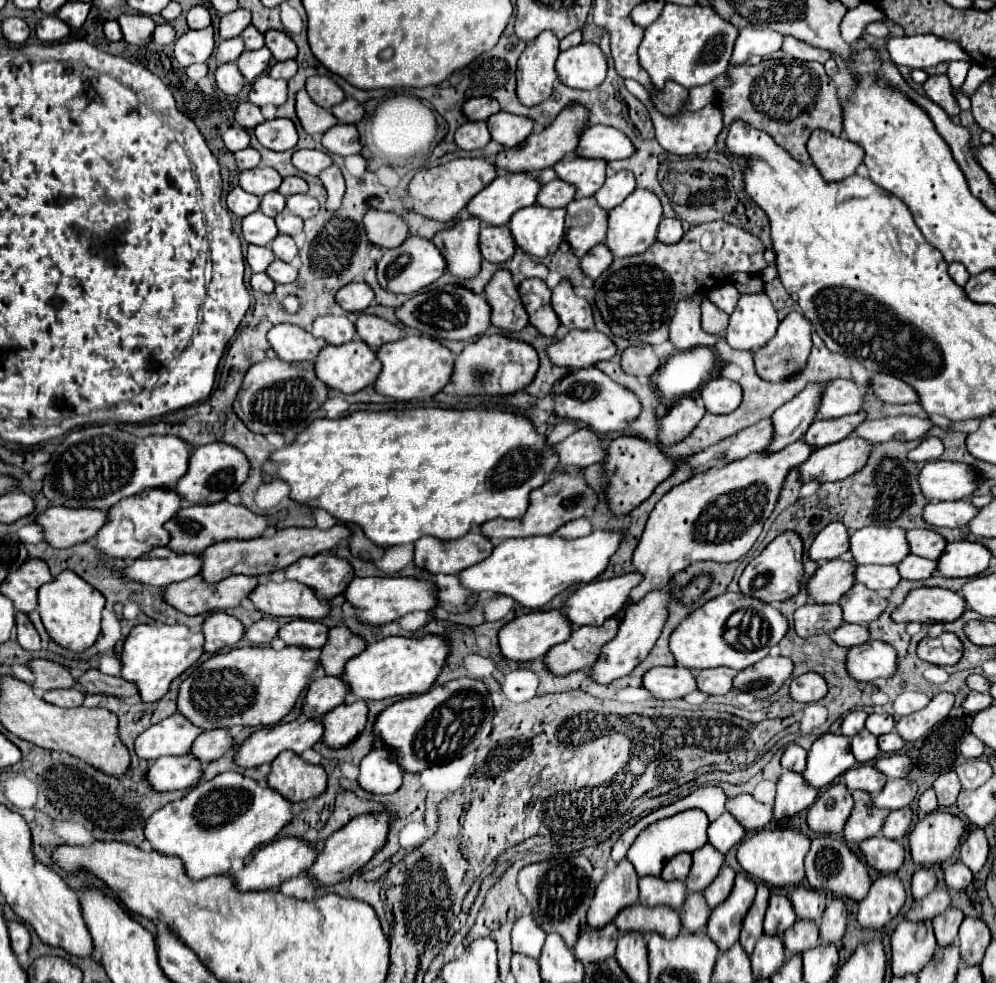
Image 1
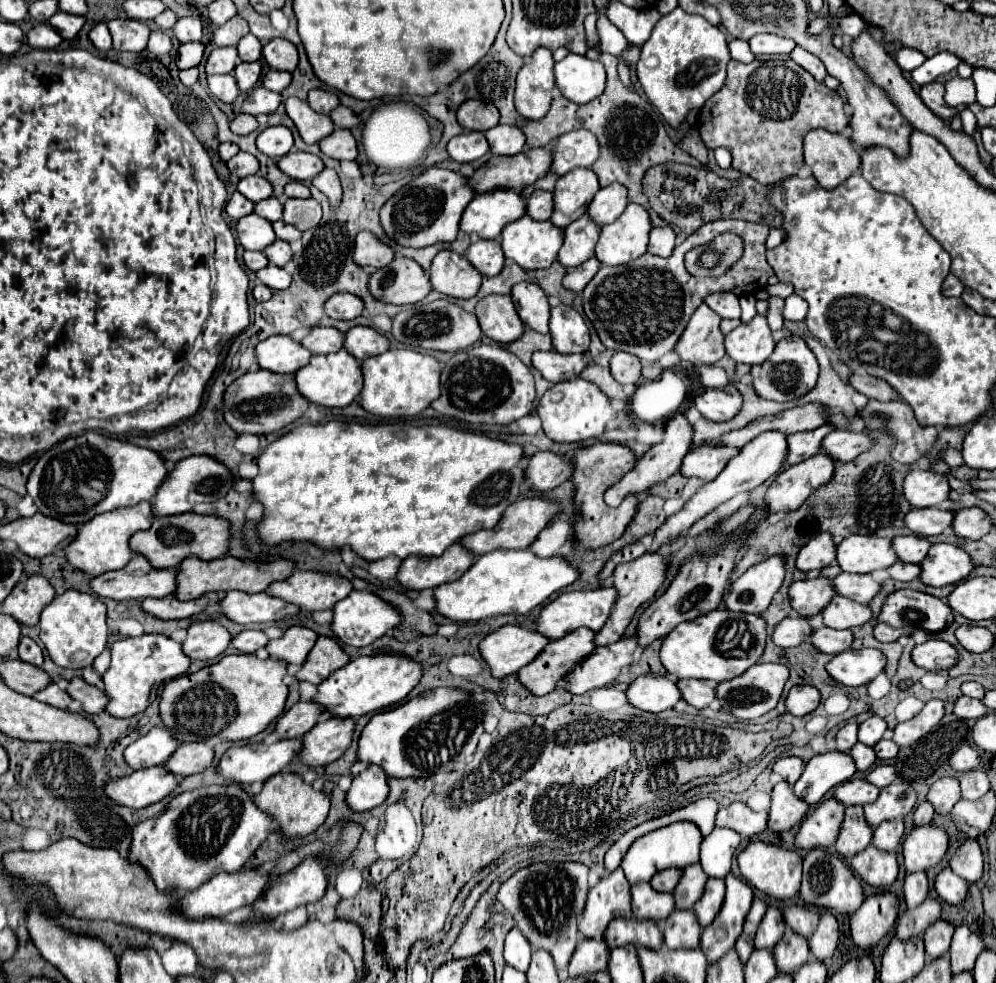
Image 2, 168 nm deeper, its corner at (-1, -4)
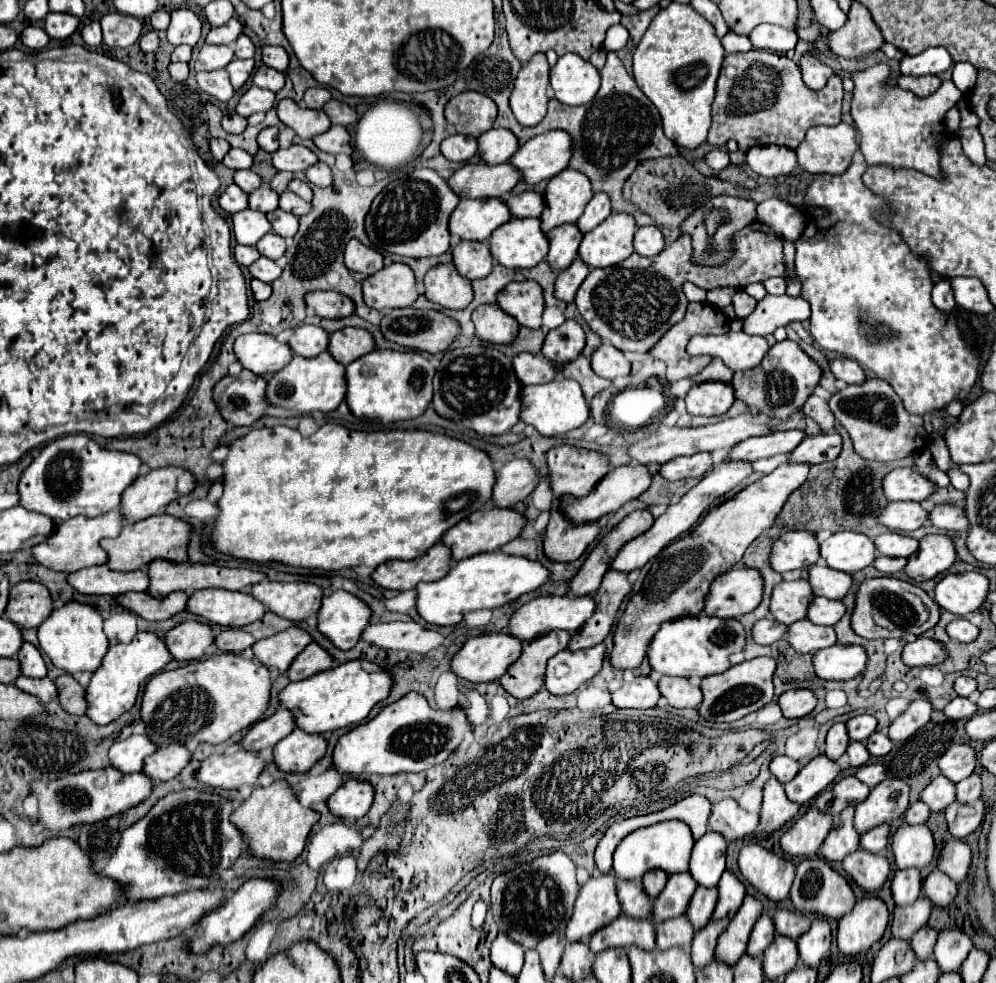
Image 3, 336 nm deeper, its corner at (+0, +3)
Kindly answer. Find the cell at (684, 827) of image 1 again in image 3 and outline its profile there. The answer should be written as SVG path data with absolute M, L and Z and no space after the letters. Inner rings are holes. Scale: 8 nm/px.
M662 821L658 825L636 829L628 837L624 837L614 851L616 877L632 881L632 879L640 879L646 871L652 871L652 869L662 869L668 875L688 871L692 845L694 845L694 839L692 839L690 827L682 821Z

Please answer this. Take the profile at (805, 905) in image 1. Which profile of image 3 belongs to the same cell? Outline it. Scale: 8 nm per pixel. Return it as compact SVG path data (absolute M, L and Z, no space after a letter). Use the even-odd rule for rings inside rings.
M778 909L772 919L774 919L776 931L790 939L798 939L804 931L808 931L808 927L812 923L810 917L806 917L804 913L788 911L788 909Z

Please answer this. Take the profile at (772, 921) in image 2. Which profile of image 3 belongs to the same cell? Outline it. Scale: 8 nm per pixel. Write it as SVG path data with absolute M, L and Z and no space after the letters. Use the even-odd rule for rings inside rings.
M764 913L764 915L756 921L756 925L754 925L754 929L752 929L752 935L750 935L746 953L752 955L752 957L760 957L760 955L766 951L766 947L772 943L774 933L776 933L774 923L772 923L772 919Z

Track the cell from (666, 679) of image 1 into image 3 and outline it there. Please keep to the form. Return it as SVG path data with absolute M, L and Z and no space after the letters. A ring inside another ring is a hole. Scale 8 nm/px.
M636 677L612 693L612 705L616 709L650 709L656 707L658 699L658 685L650 677Z

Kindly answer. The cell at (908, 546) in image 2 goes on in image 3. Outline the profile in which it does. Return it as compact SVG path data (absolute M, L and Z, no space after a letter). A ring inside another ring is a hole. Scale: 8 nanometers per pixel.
M888 531L874 539L876 551L886 557L910 557L918 549L918 541L894 531Z

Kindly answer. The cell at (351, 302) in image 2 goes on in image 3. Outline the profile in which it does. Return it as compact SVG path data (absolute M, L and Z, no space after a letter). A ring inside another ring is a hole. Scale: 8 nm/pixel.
M308 291L306 305L324 319L342 319L354 313L354 303L336 291Z

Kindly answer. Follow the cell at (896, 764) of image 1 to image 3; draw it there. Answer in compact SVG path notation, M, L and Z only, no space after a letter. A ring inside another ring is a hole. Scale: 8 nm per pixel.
M880 763L862 765L862 767L856 771L856 777L872 789L872 787L876 787L876 785L884 779L884 767L882 767Z

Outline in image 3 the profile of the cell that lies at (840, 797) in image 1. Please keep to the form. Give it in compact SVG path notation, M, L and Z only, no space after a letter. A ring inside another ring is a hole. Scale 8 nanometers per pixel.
M812 807L780 837L780 849L790 857L816 857L830 827L832 819Z

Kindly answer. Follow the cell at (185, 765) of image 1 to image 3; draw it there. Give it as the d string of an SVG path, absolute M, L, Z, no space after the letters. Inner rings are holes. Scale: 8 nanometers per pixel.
M114 767L98 771L80 771L76 775L66 775L50 783L30 785L30 793L38 797L36 821L48 831L62 831L80 823L96 823L110 819L112 815L124 813L130 807L142 803L152 791L152 781L144 773L124 775Z

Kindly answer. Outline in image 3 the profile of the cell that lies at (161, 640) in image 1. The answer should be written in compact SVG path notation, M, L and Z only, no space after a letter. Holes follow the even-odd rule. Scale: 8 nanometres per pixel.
M138 633L132 643L128 645L114 645L108 649L102 667L92 675L88 687L86 687L86 701L88 709L86 715L96 723L96 725L108 725L136 703L140 683L152 677L154 673L162 671L166 663L170 661L170 653L154 633Z

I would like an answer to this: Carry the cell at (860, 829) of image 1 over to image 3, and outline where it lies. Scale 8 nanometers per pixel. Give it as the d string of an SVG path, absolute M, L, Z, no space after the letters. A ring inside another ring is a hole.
M848 807L832 821L832 831L828 833L828 839L824 839L820 847L820 855L828 863L838 863L860 847L860 835L856 833L852 819L854 807Z

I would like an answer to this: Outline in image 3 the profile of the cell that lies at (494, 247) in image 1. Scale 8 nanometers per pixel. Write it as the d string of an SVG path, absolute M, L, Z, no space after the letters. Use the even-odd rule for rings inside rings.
M460 241L452 249L452 259L456 271L468 281L488 277L494 261L490 247L486 243L468 243L468 241Z

